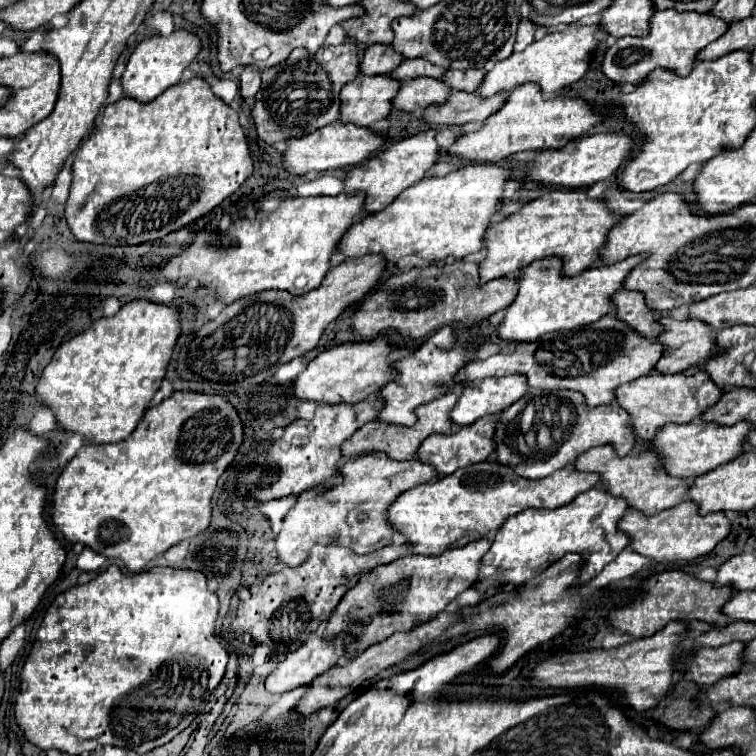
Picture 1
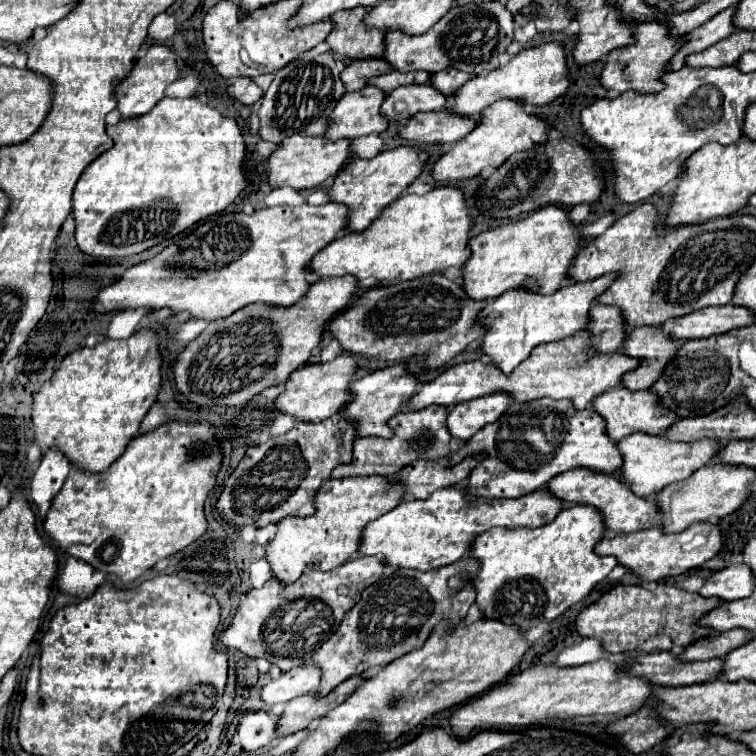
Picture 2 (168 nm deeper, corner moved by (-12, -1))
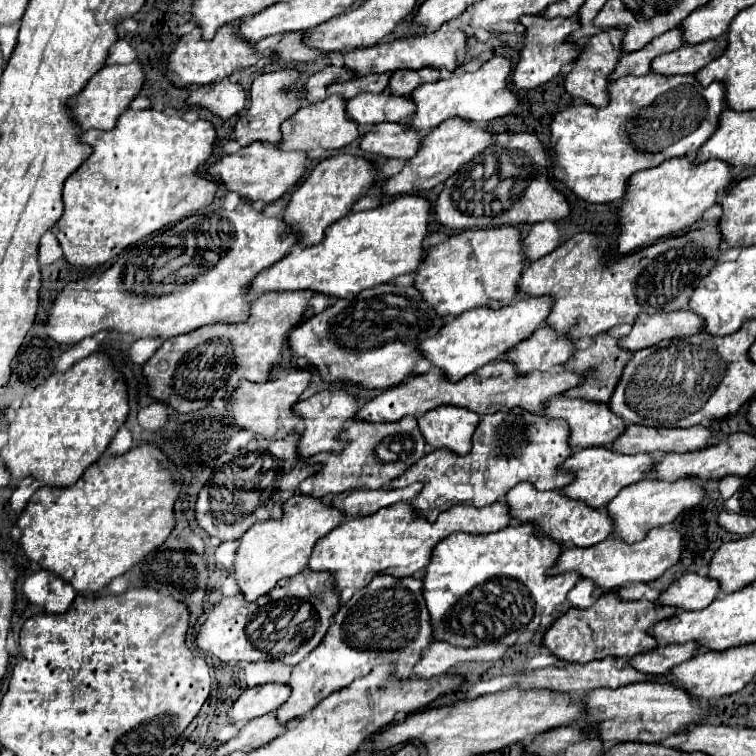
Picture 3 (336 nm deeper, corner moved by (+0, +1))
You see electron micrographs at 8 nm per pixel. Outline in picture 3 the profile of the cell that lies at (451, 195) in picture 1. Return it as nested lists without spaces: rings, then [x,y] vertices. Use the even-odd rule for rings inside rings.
[[[402,195],[390,203],[362,213],[350,213],[328,227],[324,239],[302,251],[294,249],[272,267],[260,271],[250,283],[250,295],[268,291],[312,291],[336,299],[354,299],[360,291],[412,273],[424,259],[422,241],[428,235],[430,203],[422,197]]]

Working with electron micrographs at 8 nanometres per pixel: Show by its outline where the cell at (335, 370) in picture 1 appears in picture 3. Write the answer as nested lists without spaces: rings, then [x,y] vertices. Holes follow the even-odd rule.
[[[294,367],[282,371],[276,379],[270,379],[266,383],[248,383],[242,379],[236,391],[232,393],[232,405],[230,405],[232,423],[238,429],[252,431],[264,439],[286,437],[300,423],[300,419],[292,413],[292,405],[298,401],[298,397],[308,387],[308,383],[310,383],[310,373],[302,369],[294,369]]]

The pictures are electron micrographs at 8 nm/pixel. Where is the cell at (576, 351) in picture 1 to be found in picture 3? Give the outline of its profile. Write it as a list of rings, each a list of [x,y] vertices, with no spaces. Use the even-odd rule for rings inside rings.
[[[494,361],[480,371],[474,371],[472,375],[460,379],[458,383],[450,383],[444,379],[444,375],[438,369],[432,369],[424,375],[408,377],[404,383],[390,387],[376,395],[372,401],[364,403],[358,413],[354,415],[356,421],[368,421],[368,423],[392,423],[400,421],[406,415],[422,415],[430,409],[436,409],[440,405],[456,405],[456,407],[466,407],[470,411],[476,411],[478,415],[488,415],[488,413],[498,413],[504,409],[514,409],[520,407],[528,413],[540,413],[544,407],[544,401],[560,395],[580,383],[580,375],[572,371],[550,371],[550,373],[530,373],[530,375],[518,375],[514,371],[514,365],[508,361]]]

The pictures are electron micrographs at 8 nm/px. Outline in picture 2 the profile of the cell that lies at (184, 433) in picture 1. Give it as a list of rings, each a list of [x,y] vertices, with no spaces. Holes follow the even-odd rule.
[[[174,419],[162,423],[154,431],[134,437],[128,449],[112,463],[112,469],[100,473],[100,477],[88,477],[88,473],[80,473],[72,467],[44,519],[44,531],[68,555],[94,565],[94,569],[102,573],[116,573],[124,583],[132,583],[156,561],[182,551],[206,533],[204,503],[216,485],[222,459],[224,453],[216,439],[216,427],[208,421],[186,423]]]

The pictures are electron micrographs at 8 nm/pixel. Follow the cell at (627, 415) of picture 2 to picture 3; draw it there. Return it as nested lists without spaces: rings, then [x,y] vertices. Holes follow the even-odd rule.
[[[554,397],[548,399],[544,405],[542,415],[550,417],[550,419],[564,419],[570,427],[570,447],[604,447],[610,445],[626,427],[626,423],[622,419],[618,419],[616,415],[612,415],[612,411],[608,411],[606,403],[590,403],[590,401],[582,401],[582,399],[564,399],[564,397]]]

